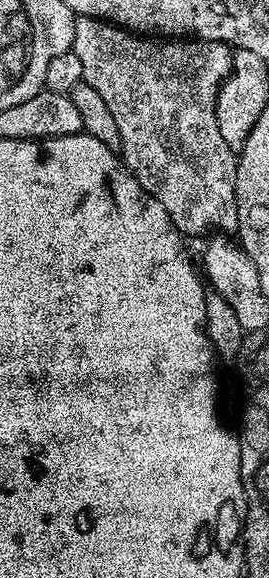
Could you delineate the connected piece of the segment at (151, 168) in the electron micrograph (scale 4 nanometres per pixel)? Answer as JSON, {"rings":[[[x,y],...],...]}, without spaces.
{"rings":[[[80,17],[77,18],[74,25],[71,51],[76,54],[82,65],[84,82],[88,83],[90,89],[94,89],[102,97],[102,101],[106,101],[110,114],[114,116],[114,125],[118,125],[118,137],[120,138],[119,154],[123,158],[124,166],[138,181],[138,185],[142,185],[142,189],[146,189],[146,193],[150,193],[150,197],[154,197],[154,201],[158,201],[158,205],[162,205],[162,209],[166,209],[166,213],[170,213],[170,221],[174,221],[181,236],[200,235],[203,231],[208,231],[207,233],[235,232],[238,228],[238,201],[236,200],[236,160],[238,155],[237,152],[230,149],[230,145],[226,145],[226,141],[222,141],[216,128],[216,94],[220,92],[224,80],[232,72],[233,48],[226,43],[195,37],[180,37],[175,41],[157,41],[152,37],[141,37],[139,34],[102,19]]]}

